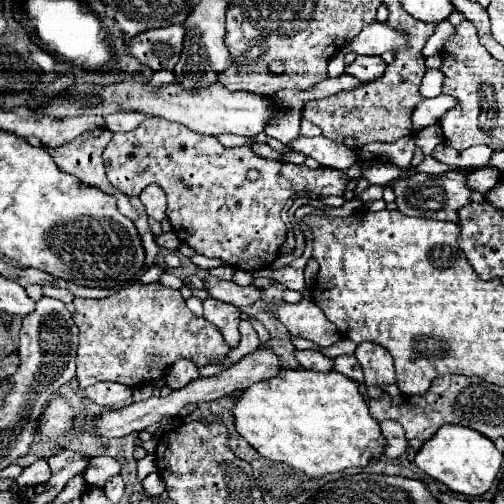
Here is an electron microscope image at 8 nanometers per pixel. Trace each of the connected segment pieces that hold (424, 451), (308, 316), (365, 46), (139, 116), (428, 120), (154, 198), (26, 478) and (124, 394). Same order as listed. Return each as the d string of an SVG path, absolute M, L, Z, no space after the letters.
M443 425L415 455L415 465L431 475L433 479L447 485L453 493L461 493L467 497L477 497L489 491L499 467L503 461L503 453L497 451L491 439L481 437L473 429L465 429L461 425Z
M303 297L299 303L281 303L271 305L267 311L277 317L289 333L309 339L319 347L331 347L341 339L337 327L323 315L323 311L309 299Z
M371 23L353 39L353 43L345 45L341 53L355 53L355 55L383 55L385 51L397 51L397 47L405 47L407 35L393 31L387 23Z
M119 111L119 113L113 113L113 115L107 115L107 117L105 117L105 127L107 127L109 131L113 131L113 133L131 131L131 129L135 129L143 119L145 119L143 113Z
M439 95L433 99L423 99L413 111L413 127L419 133L427 125L435 125L451 107L455 107L455 99L449 95Z
M157 185L147 187L147 189L139 195L139 199L141 199L141 203L145 205L149 217L153 217L153 219L157 219L157 221L163 221L163 219L165 219L167 201L165 201L165 193L161 191L161 187L157 187Z
M37 459L33 465L23 469L23 473L17 477L16 481L20 487L36 486L47 483L49 477L51 477L51 469L49 469L47 461L45 459Z
M95 383L85 389L85 397L91 403L111 407L115 403L125 403L132 396L133 389L121 383Z

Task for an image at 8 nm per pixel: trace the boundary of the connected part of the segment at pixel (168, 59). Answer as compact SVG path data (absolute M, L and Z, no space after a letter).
M183 25L147 29L127 41L127 53L153 71L173 69L181 55L183 35Z

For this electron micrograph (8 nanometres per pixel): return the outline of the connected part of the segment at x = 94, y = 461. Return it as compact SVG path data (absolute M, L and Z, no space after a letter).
M99 455L99 457L91 457L89 459L89 467L85 471L85 481L89 485L105 485L105 481L113 475L119 473L119 463L113 457L107 455Z

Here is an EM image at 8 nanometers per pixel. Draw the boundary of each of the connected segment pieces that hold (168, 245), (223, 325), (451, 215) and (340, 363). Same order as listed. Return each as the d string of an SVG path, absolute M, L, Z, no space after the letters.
M171 231L171 233L161 233L161 235L157 235L155 241L159 241L161 247L165 247L165 249L169 249L169 251L175 251L175 249L181 245L179 239L173 235L173 231Z
M207 297L203 301L203 317L221 329L221 333L231 349L239 345L239 329L237 329L239 321L241 321L239 315L241 315L241 311L233 305L215 301L211 297Z
M449 171L443 175L409 175L405 179L399 179L393 183L395 193L395 205L403 215L409 217L425 217L425 219L439 219L439 221L453 221L457 223L457 211L463 203L469 203L469 189L465 187L467 173Z
M341 355L335 359L335 367L333 371L339 371L343 375L347 375L349 379L353 379L355 383L359 383L359 393L369 399L367 391L365 391L365 381L363 381L363 371L359 367L359 361L355 359L355 355Z

